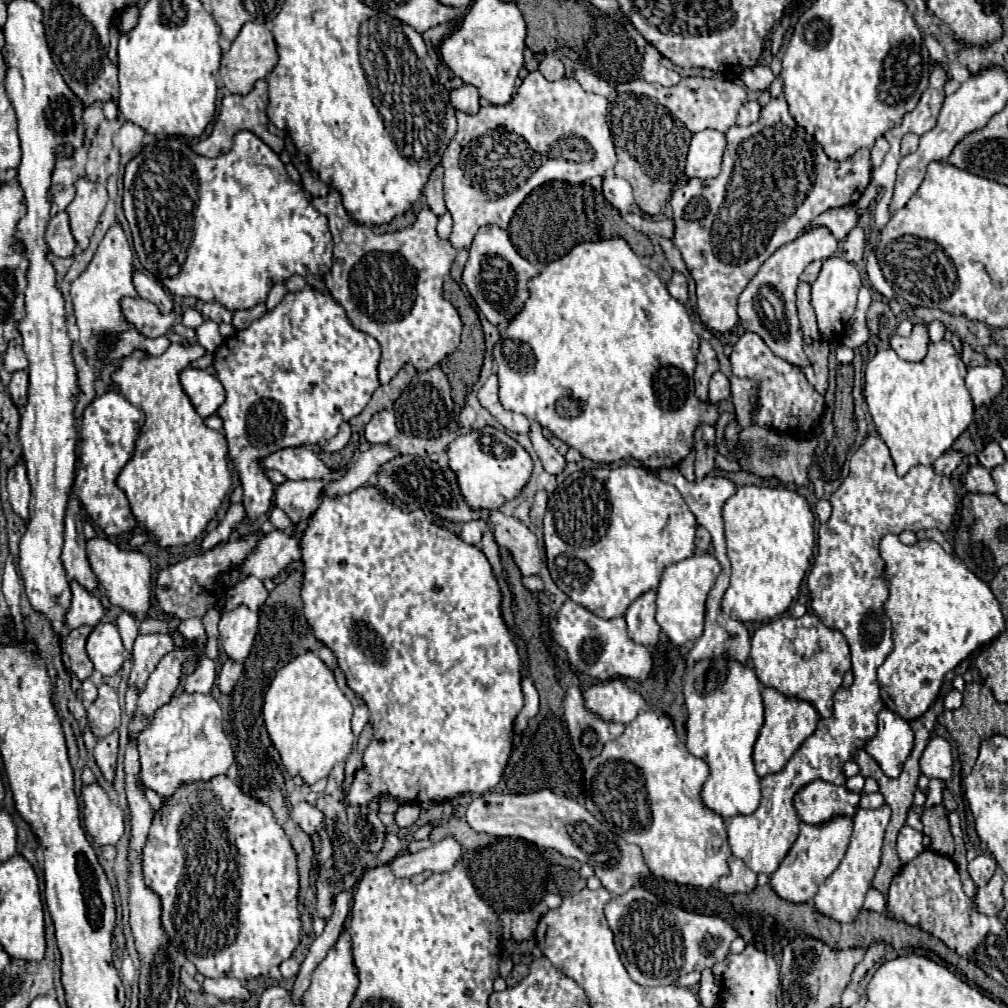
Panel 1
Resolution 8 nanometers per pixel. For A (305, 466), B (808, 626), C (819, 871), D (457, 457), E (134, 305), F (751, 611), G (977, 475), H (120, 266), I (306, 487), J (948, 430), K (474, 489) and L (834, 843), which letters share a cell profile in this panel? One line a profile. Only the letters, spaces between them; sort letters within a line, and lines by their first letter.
A
B
C L
D K
E
F
G
H
I
J

